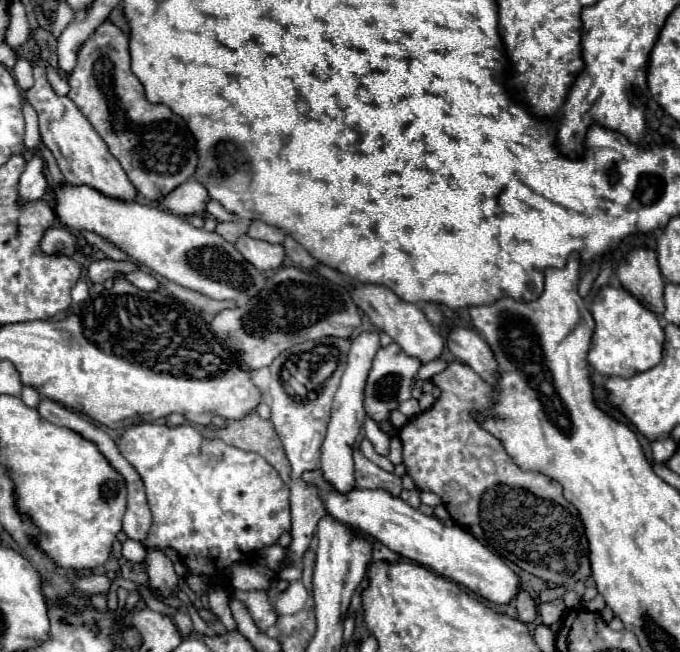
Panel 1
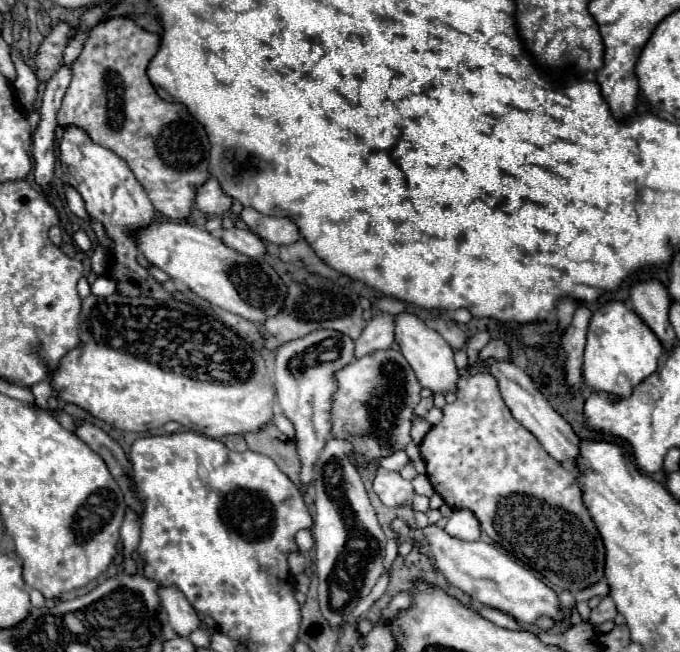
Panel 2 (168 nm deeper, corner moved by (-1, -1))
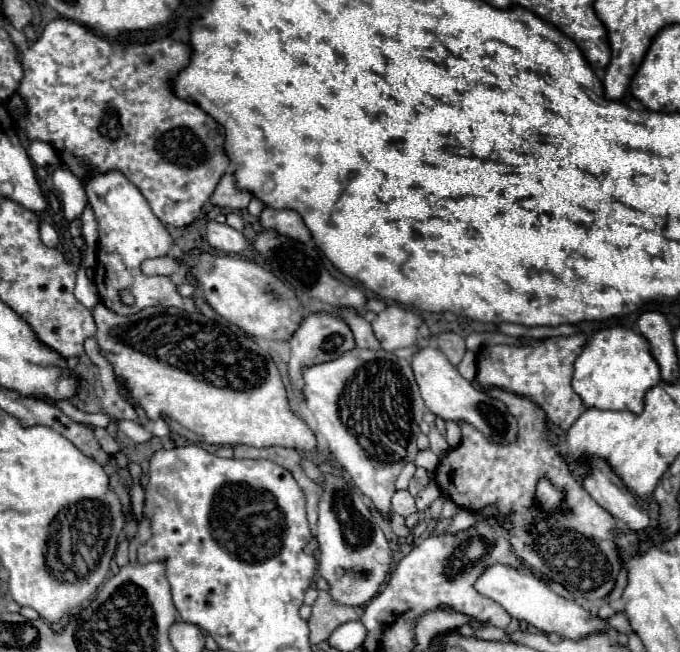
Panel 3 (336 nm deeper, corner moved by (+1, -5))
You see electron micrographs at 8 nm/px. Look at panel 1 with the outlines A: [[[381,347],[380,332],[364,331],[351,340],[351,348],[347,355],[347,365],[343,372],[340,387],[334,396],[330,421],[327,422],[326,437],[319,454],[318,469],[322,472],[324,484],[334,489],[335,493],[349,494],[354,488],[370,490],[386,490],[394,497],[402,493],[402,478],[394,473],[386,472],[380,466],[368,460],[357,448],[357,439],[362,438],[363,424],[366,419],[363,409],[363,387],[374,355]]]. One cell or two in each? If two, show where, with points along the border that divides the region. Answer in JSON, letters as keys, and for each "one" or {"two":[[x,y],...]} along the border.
{"A":{"two":[[356,446],[352,457],[357,486]]}}

